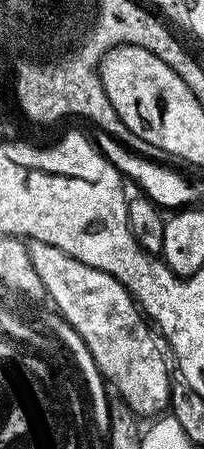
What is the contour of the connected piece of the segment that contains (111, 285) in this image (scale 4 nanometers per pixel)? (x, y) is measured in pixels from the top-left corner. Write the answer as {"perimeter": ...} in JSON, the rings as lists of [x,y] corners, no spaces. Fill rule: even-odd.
{"perimeter":[[[33,240],[28,244],[28,253],[34,270],[42,278],[45,293],[52,295],[55,310],[81,336],[92,356],[91,363],[100,367],[105,377],[100,376],[105,381],[112,380],[111,387],[122,394],[137,417],[159,417],[168,408],[174,380],[168,377],[165,353],[158,350],[149,321],[129,292],[110,274],[70,258],[58,246]]]}

